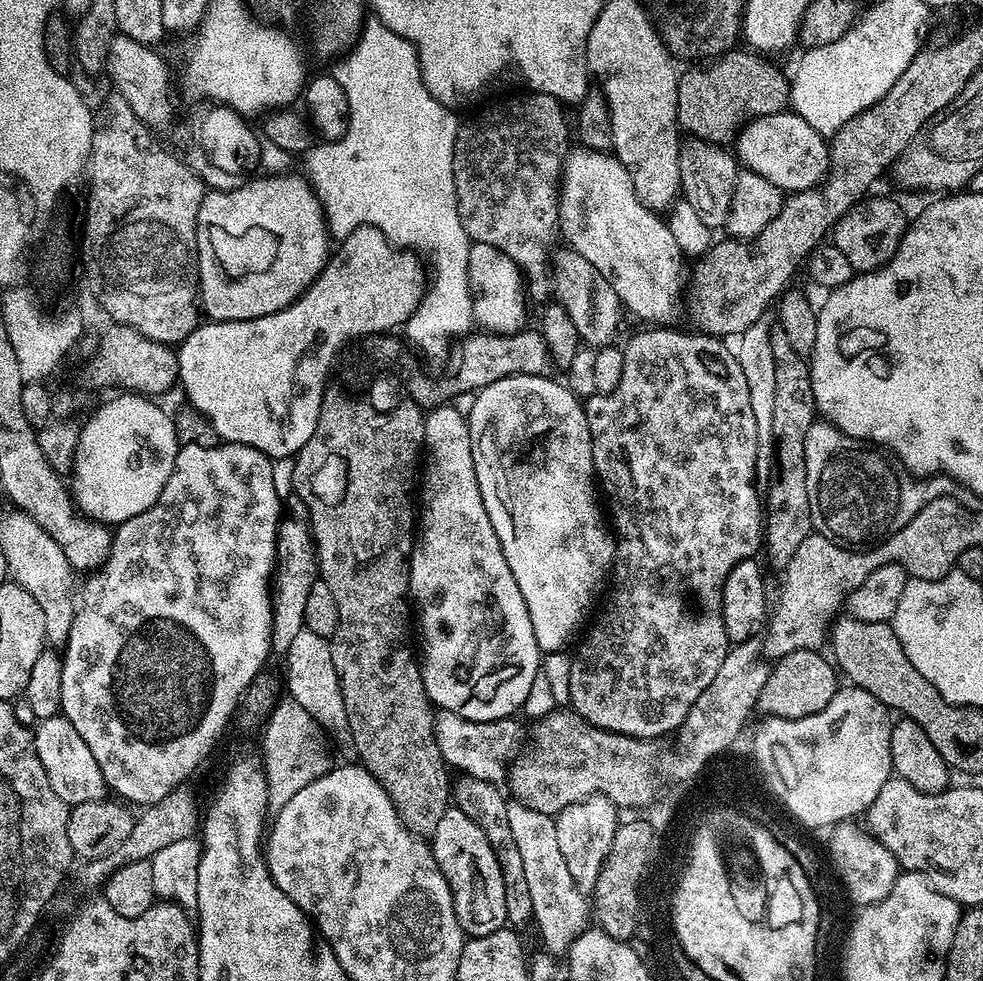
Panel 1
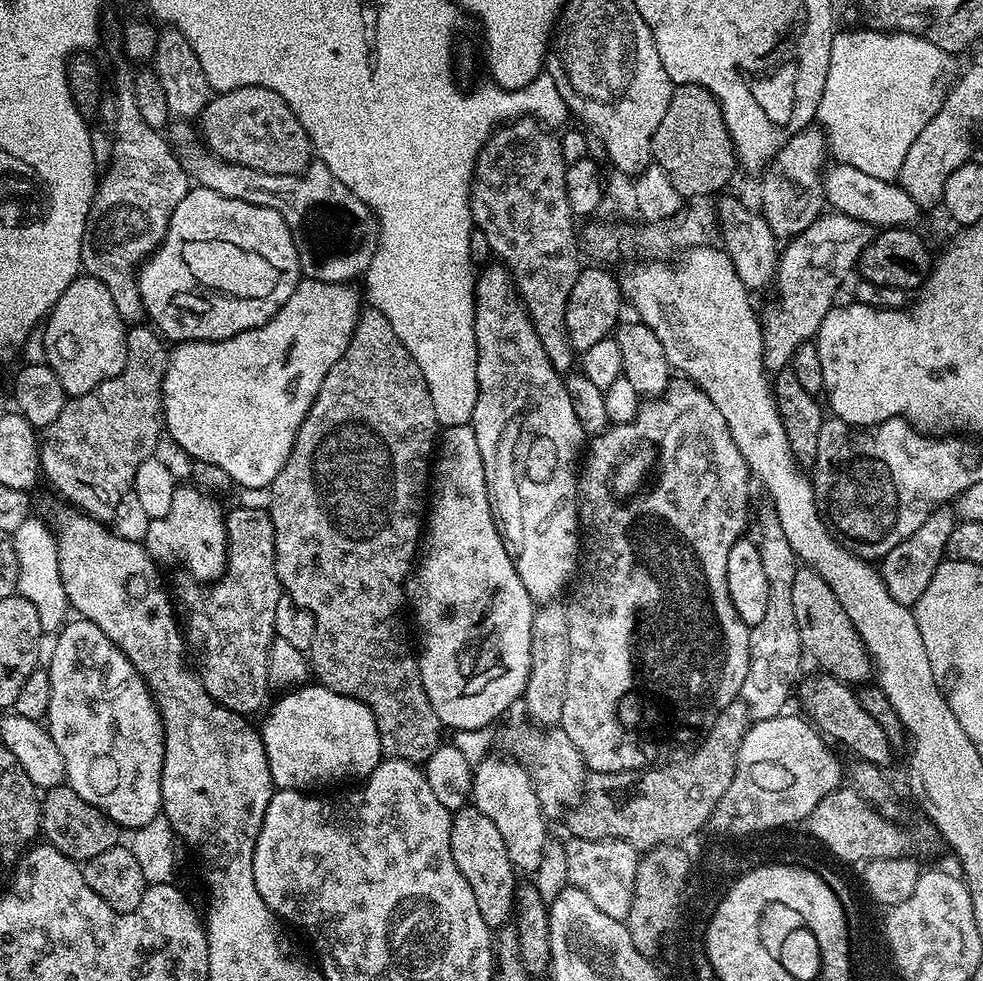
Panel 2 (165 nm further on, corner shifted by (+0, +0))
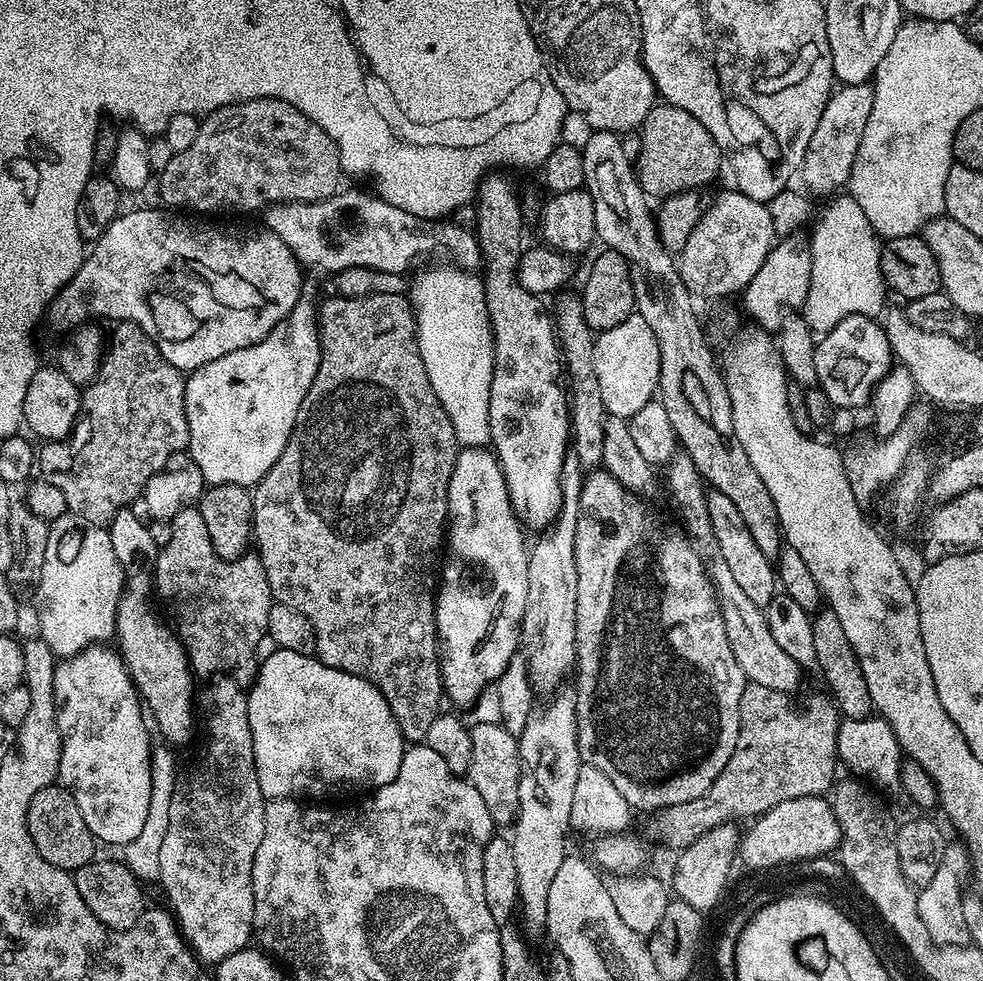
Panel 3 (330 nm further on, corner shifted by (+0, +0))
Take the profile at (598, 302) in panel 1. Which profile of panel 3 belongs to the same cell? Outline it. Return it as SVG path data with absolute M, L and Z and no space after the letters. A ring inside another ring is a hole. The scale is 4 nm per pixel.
M677 447L666 471L668 471L668 488L682 520L681 527L687 534L690 546L708 569L708 575L715 587L723 626L726 627L726 636L730 639L730 648L742 668L745 679L749 683L767 686L779 692L793 693L800 684L804 670L800 664L794 662L794 658L791 658L786 650L782 649L782 646L778 645L778 642L775 642L766 624L761 605L754 603L743 593L742 586L735 581L730 566L727 566L726 560L722 558L717 538L714 537L713 526L710 524L706 483L697 470L692 456L683 447Z

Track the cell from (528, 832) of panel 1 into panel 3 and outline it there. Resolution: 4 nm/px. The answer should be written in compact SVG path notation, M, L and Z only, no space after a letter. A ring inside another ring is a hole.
M478 724L471 729L471 757L466 779L478 790L486 810L490 810L493 825L515 825L518 814L518 778L520 759L518 758L519 739L510 734L503 724Z

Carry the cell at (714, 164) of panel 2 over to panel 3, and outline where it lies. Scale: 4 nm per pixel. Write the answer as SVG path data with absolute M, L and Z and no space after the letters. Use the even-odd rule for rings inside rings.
M657 103L639 129L640 153L634 156L635 174L648 198L667 198L676 192L704 190L722 168L722 153L710 130L678 106Z

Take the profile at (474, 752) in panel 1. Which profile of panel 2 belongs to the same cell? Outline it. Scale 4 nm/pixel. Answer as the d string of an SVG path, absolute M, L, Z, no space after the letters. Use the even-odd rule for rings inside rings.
M520 724L509 730L507 755L527 768L545 817L563 817L566 810L571 809L583 797L586 779L584 759L578 746L566 738L559 726L543 728L528 724Z

